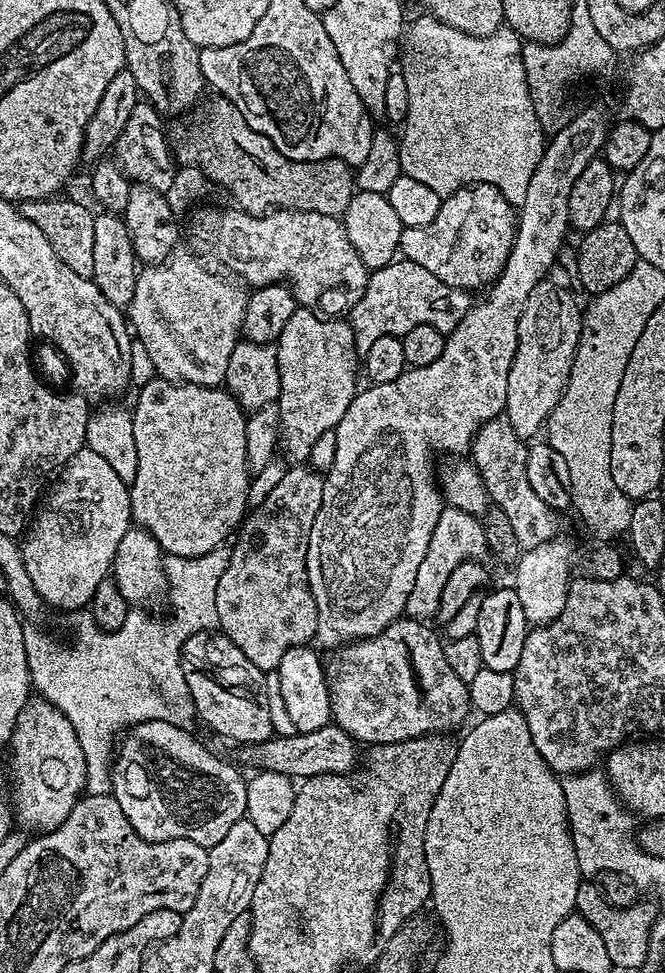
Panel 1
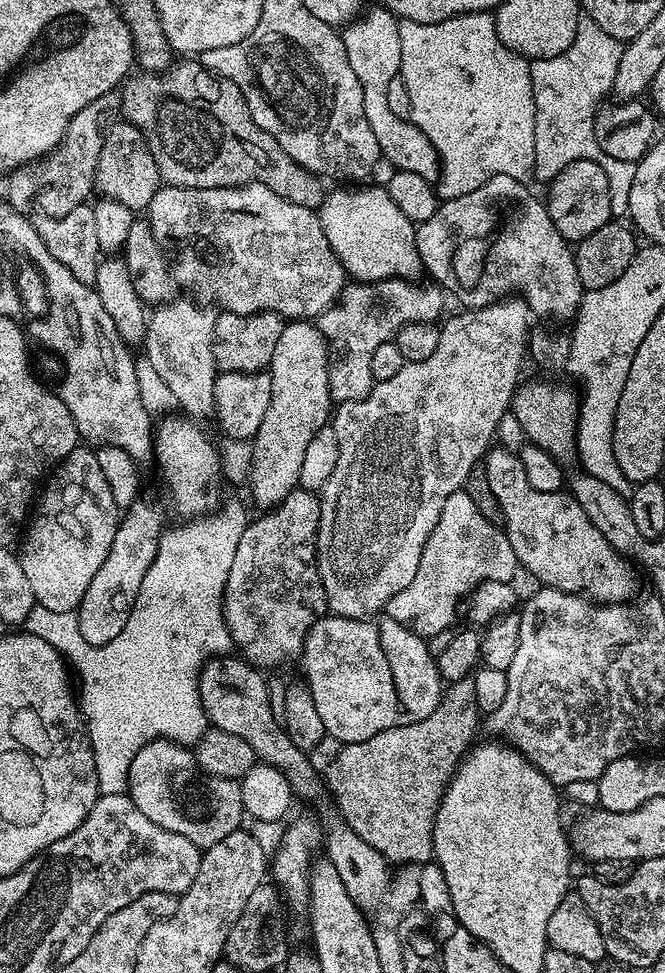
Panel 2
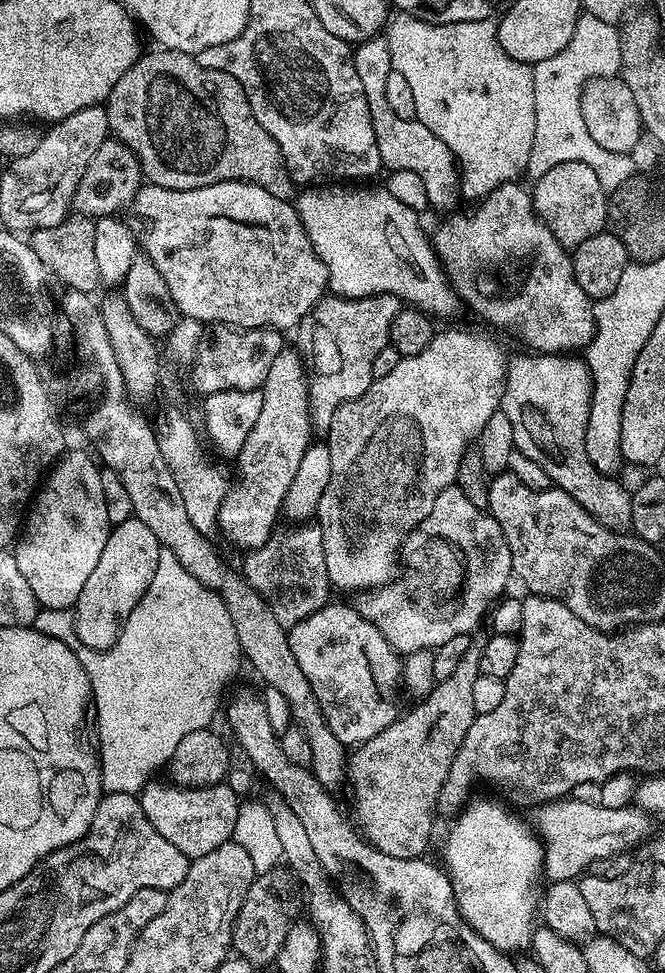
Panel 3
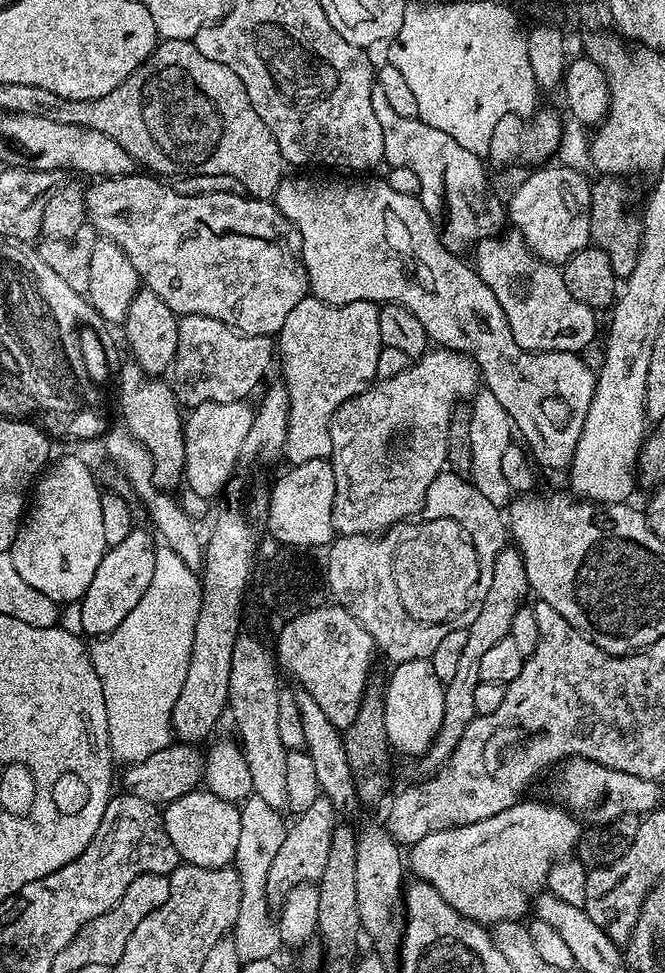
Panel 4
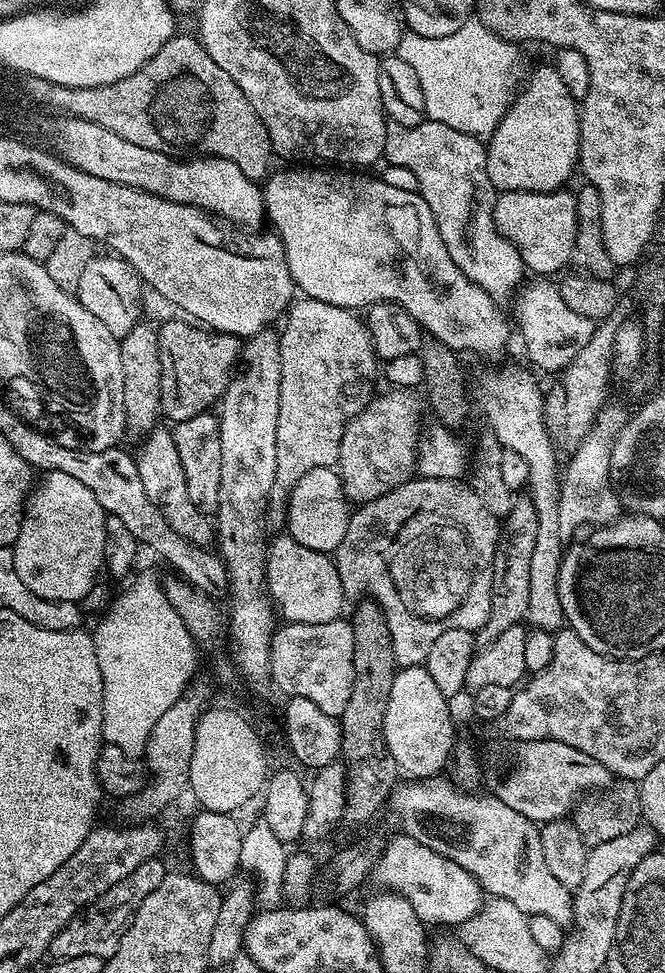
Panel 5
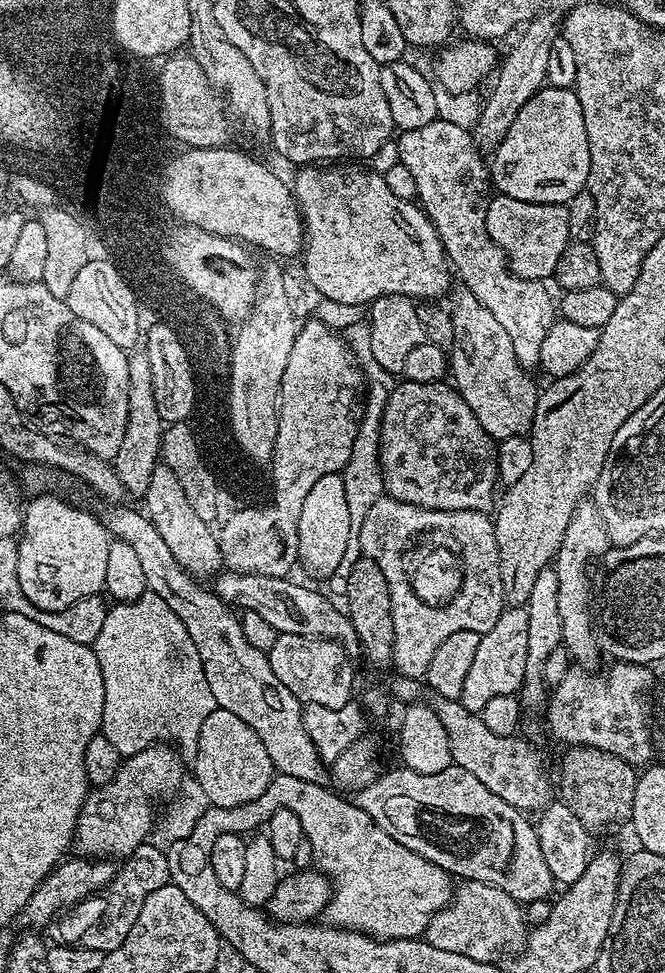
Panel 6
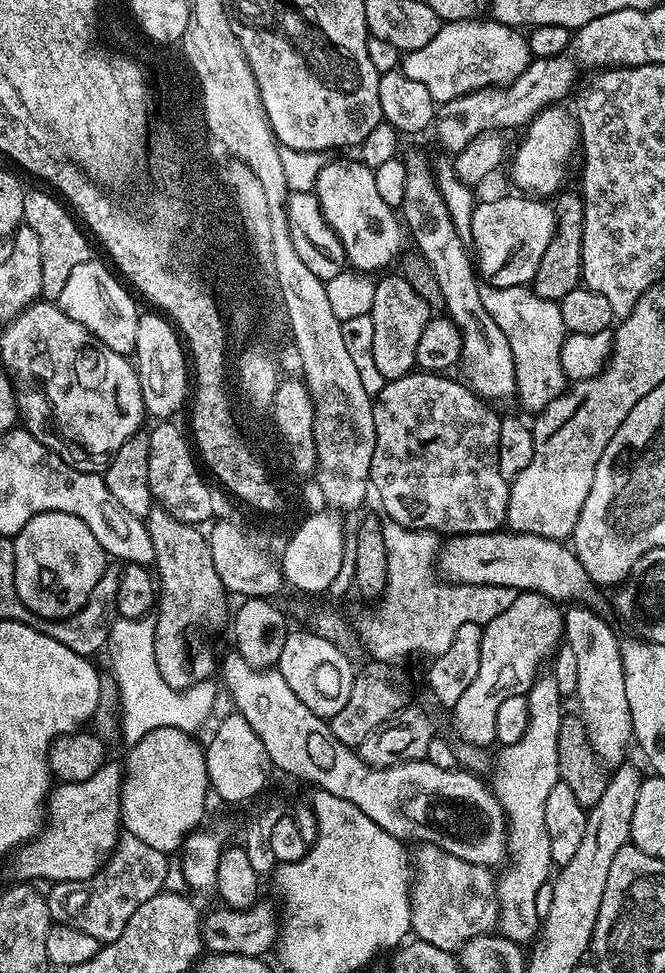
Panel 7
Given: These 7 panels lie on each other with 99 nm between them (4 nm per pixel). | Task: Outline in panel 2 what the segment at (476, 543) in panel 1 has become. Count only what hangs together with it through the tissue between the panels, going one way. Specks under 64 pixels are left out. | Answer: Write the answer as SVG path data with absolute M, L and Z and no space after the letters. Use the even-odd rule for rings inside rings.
M464 490L450 494L450 498L446 498L446 506L442 506L442 514L438 514L438 522L428 536L428 540L430 546L424 546L426 556L420 559L422 566L418 566L418 574L414 574L414 582L410 582L406 590L394 594L394 598L390 598L386 605L386 615L390 619L399 624L407 624L413 632L425 638L453 627L452 623L456 620L456 607L459 604L461 607L462 601L473 588L487 580L509 582L513 579L512 575L518 572L514 546L510 546L507 532L503 527L487 521Z

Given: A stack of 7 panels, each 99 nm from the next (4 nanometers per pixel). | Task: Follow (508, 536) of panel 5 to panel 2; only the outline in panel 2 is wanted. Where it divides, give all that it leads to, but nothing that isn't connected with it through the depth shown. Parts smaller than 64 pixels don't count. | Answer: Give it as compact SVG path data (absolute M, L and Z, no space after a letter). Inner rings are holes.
M467 678L448 684L438 706L434 706L434 712L422 718L422 722L382 730L382 734L374 734L374 738L366 738L366 742L343 745L339 749L341 752L328 764L328 780L326 776L326 788L336 799L339 819L352 828L362 842L374 846L378 854L385 856L389 865L429 863L433 859L432 831L440 799L444 797L444 790L452 780L456 767L473 743L472 735L479 720L481 723L482 713L474 698L474 682Z

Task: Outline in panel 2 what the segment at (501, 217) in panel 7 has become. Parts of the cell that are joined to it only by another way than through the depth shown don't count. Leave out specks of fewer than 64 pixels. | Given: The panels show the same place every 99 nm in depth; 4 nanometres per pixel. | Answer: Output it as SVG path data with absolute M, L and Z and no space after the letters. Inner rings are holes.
M575 160L566 165L547 185L546 207L558 234L569 242L590 238L594 230L602 230L613 219L610 182L593 160Z

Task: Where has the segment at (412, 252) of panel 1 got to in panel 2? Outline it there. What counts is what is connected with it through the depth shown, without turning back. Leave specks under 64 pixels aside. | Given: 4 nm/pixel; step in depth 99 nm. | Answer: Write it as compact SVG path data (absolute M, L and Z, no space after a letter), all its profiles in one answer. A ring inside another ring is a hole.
M498 174L494 178L490 178L486 182L482 182L482 186L478 186L478 190L470 190L470 194L462 194L462 198L454 198L453 200L443 201L437 207L436 213L429 220L422 222L416 229L416 249L420 255L420 262L425 273L429 272L431 279L444 289L445 293L456 295L456 300L465 309L481 308L482 306L490 306L495 300L503 300L513 294L519 294L524 297L525 303L528 304L528 311L533 317L549 316L552 320L568 320L575 321L576 311L580 309L580 300L583 298L585 289L580 285L578 278L578 266L574 255L574 248L569 241L562 238L562 234L558 234L558 230L554 226L554 222L550 218L545 201L540 200L534 193L528 189L529 185L523 180L515 180L506 174Z

